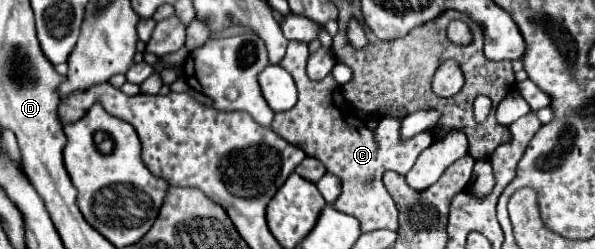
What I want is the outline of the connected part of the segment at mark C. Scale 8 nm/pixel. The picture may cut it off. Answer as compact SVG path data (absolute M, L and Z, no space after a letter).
M296 40L289 41L287 54L279 62L279 66L283 66L293 76L297 90L299 90L299 102L295 104L293 110L275 114L271 128L281 138L285 138L289 144L299 146L307 156L321 160L329 172L341 178L343 192L333 202L333 206L345 214L355 216L361 222L361 232L379 230L379 228L397 230L399 228L397 206L391 194L387 192L387 188L381 184L383 172L385 170L409 170L409 174L405 176L407 182L411 186L417 184L417 190L425 190L441 178L447 166L451 166L455 160L459 160L461 156L469 152L467 136L461 132L451 132L433 142L429 132L419 132L413 138L403 140L403 146L401 146L401 120L399 118L383 118L379 122L379 130L373 134L365 126L365 122L357 118L355 108L349 102L345 102L345 98L341 96L341 88L333 80L331 74L319 82L307 78L308 57L309 50L306 43Z

